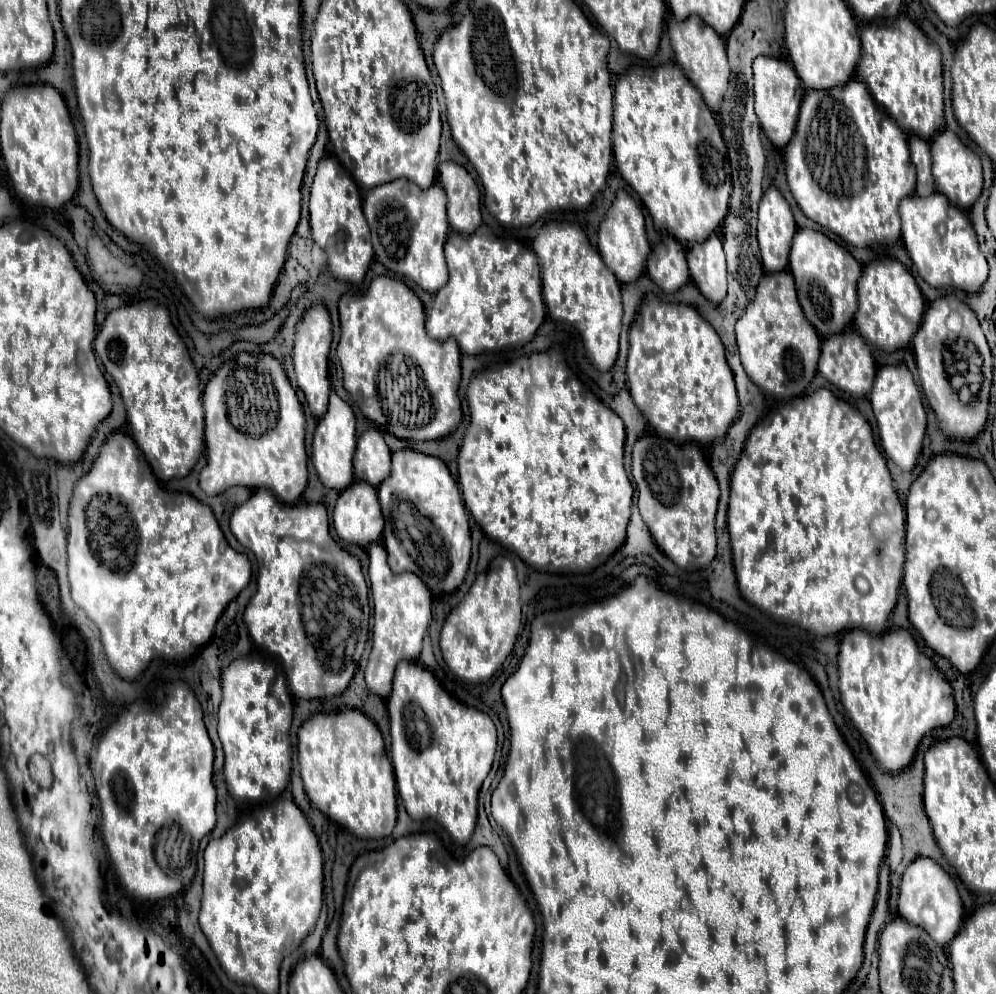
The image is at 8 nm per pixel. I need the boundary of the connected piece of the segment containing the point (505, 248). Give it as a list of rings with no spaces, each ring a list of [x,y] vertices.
[[[481,225],[469,237],[453,233],[445,243],[445,257],[449,265],[449,281],[437,291],[433,307],[425,319],[425,329],[431,339],[445,341],[453,337],[465,355],[477,355],[487,349],[493,351],[511,345],[525,345],[533,339],[535,331],[545,319],[545,305],[541,297],[539,263],[527,245],[521,245],[513,239],[499,239],[487,225]]]

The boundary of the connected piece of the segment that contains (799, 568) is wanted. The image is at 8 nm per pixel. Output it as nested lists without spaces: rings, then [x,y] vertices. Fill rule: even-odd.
[[[817,389],[815,393],[785,401],[775,413],[781,419],[773,419],[773,417],[759,419],[759,423],[751,429],[751,435],[747,437],[747,443],[743,447],[743,455],[739,457],[739,463],[735,465],[735,471],[731,475],[731,499],[729,499],[729,511],[727,511],[727,529],[729,529],[729,537],[731,537],[733,567],[737,573],[739,589],[741,589],[743,597],[749,603],[753,603],[755,607],[769,611],[769,613],[785,615],[793,623],[797,623],[801,629],[805,629],[813,635],[833,635],[843,629],[865,629],[871,633],[881,633],[881,631],[885,631],[885,627],[887,627],[885,623],[897,603],[897,591],[899,591],[899,585],[903,579],[905,513],[903,513],[903,505],[893,489],[893,481],[891,481],[887,463],[875,445],[871,425],[859,413],[859,409],[855,409],[853,405],[849,405],[847,401],[843,401],[829,389]],[[877,517],[879,519],[883,517],[883,539],[881,541],[873,535],[873,521]],[[859,579],[865,581],[865,585],[867,585],[865,589],[857,587]]]

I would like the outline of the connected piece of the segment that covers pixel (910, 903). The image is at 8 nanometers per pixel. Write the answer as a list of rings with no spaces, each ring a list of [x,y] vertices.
[[[915,859],[915,863],[905,869],[899,887],[899,915],[923,927],[941,947],[951,943],[961,927],[963,903],[957,893],[955,881],[939,863],[935,863],[933,859]]]

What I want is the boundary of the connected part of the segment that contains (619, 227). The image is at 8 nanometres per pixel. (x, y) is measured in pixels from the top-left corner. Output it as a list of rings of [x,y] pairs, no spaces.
[[[619,189],[613,203],[605,213],[605,221],[599,227],[599,243],[597,249],[605,261],[605,265],[615,273],[619,283],[633,283],[645,269],[645,261],[649,255],[649,241],[645,233],[645,217],[639,203],[625,191]]]

